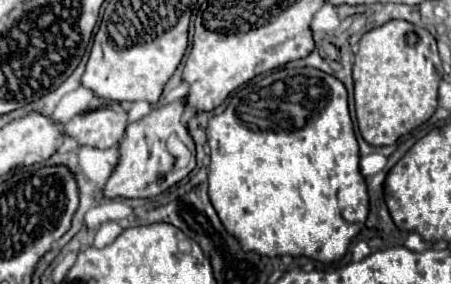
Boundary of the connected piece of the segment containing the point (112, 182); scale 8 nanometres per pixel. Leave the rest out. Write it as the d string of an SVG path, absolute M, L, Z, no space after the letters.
M173 102L173 104L151 110L151 114L127 126L125 136L119 142L119 162L115 164L111 178L103 186L105 198L151 198L165 192L169 186L173 186L175 182L179 182L191 172L191 170L173 170L175 160L165 150L167 138L171 134L177 134L193 154L193 140L185 124L181 122L183 108L185 108L185 102Z

